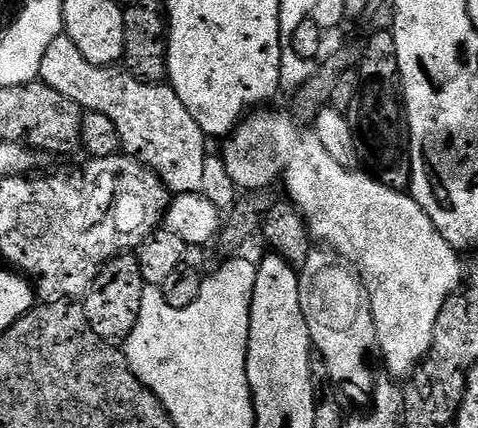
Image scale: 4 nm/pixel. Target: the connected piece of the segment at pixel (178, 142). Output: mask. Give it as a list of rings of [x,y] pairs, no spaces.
[[[66,36],[53,40],[53,44],[45,48],[38,81],[53,88],[53,92],[61,92],[61,96],[84,111],[109,116],[109,120],[117,124],[122,153],[154,172],[172,195],[200,193],[209,155],[209,138],[170,85],[142,82],[123,68],[89,64],[89,60],[81,56],[77,44]]]

